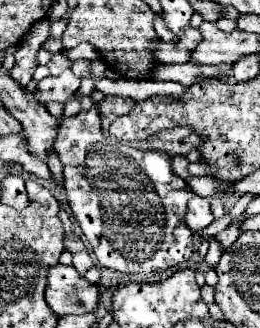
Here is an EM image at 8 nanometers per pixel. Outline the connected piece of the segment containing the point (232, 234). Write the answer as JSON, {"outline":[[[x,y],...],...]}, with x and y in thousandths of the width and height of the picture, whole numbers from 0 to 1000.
{"outline":[[[892,683],[892,689],[877,689],[869,701],[838,707],[838,713],[831,713],[831,732],[854,744],[854,762],[877,762],[877,756],[908,738],[915,720],[923,720],[923,683]]]}

